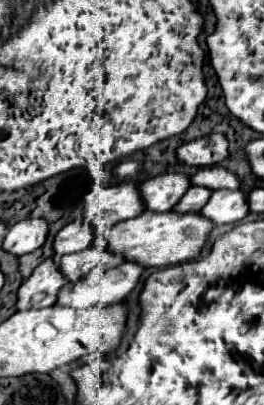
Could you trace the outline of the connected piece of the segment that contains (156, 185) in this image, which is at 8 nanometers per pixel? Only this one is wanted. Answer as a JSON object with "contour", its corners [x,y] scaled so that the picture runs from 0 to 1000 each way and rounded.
{"contour":[[[689,425],[598,430],[530,454],[553,519],[583,519],[583,523],[652,519],[712,464],[720,464],[720,440]]]}

